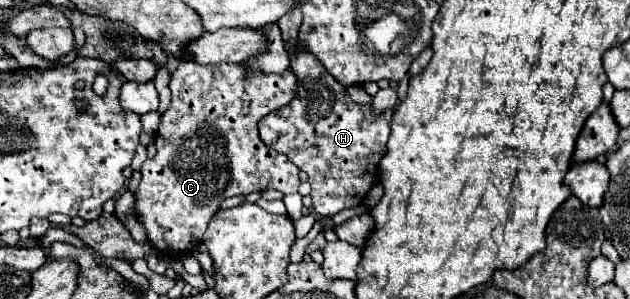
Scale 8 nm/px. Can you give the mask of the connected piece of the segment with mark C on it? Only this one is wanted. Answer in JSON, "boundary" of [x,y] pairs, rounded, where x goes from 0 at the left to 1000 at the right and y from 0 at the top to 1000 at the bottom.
{"boundary":[[[286,207],[286,221],[279,227],[279,241],[273,247],[270,261],[270,301],[273,301],[273,341],[270,341],[270,361],[257,381],[257,408],[254,408],[254,428],[251,428],[251,448],[248,448],[248,522],[241,535],[232,535],[225,548],[225,602],[222,602],[222,629],[216,642],[216,709],[219,709],[219,736],[229,749],[232,763],[232,783],[235,783],[235,803],[260,849],[270,849],[276,863],[289,863],[295,849],[302,849],[317,809],[321,809],[321,789],[330,763],[330,742],[333,729],[343,716],[349,676],[356,662],[365,662],[365,656],[390,656],[390,649],[400,649],[400,642],[416,642],[416,635],[425,635],[425,629],[435,629],[435,635],[444,635],[448,649],[467,649],[473,642],[473,622],[476,622],[476,595],[473,595],[473,562],[457,535],[451,528],[451,515],[441,515],[438,502],[419,488],[419,475],[413,475],[413,455],[410,455],[410,401],[419,395],[422,381],[435,375],[435,368],[444,368],[451,361],[454,348],[460,348],[460,334],[470,321],[470,254],[454,234],[451,247],[394,247],[387,234],[387,221],[305,221],[305,207]]]}

